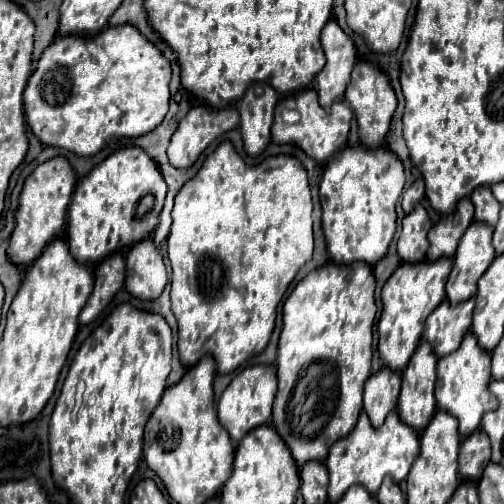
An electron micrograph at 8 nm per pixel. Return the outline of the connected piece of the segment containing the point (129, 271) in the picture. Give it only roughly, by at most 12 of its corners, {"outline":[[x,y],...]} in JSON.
{"outline":[[152,238],[126,254],[126,290],[154,300],[168,282]]}

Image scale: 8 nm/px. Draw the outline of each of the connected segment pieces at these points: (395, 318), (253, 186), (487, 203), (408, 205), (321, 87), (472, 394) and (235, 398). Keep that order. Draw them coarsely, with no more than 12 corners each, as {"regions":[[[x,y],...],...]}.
{"regions":[[[450,258],[402,262],[382,288],[378,352],[402,370],[442,302]],[[232,142],[176,194],[178,354],[258,354],[312,258],[308,174]],[[490,186],[472,192],[476,208],[474,220],[498,222],[500,202],[492,196]],[[418,178],[402,194],[408,214],[424,198],[424,180]],[[336,20],[320,40],[326,66],[316,76],[320,104],[344,96],[356,48]],[[466,332],[436,366],[436,404],[462,436],[498,406],[490,352]],[[244,368],[218,402],[232,440],[270,420],[276,368]]]}

